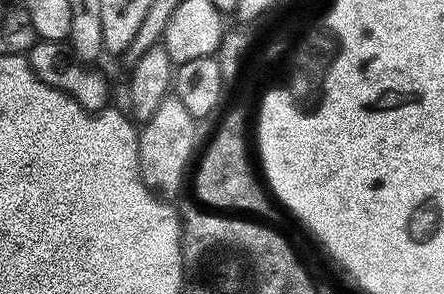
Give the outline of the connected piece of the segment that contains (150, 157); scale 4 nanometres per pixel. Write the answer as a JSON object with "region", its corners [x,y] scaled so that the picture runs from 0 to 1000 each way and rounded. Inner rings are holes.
{"region":[[[390,320],[360,347],[360,374],[351,374],[340,408],[318,425],[311,456],[311,568],[320,575],[320,622],[336,633],[340,653],[365,673],[392,673],[383,667],[408,646],[410,609],[417,599],[421,609],[423,575],[448,500],[446,435],[448,412],[432,388],[423,388],[414,347],[405,347],[405,333]]]}

